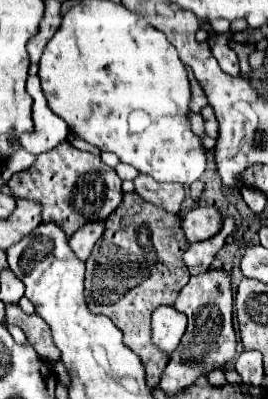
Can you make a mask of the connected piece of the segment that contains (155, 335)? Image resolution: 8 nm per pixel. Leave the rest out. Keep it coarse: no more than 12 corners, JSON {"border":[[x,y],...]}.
{"border":[[169,305],[153,311],[151,343],[171,355],[187,317]]}

